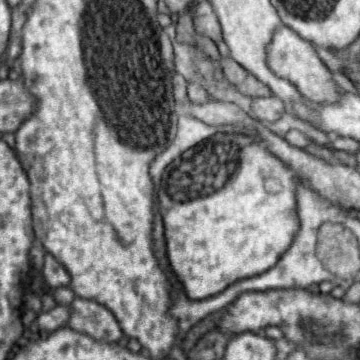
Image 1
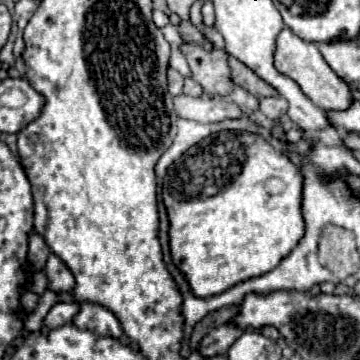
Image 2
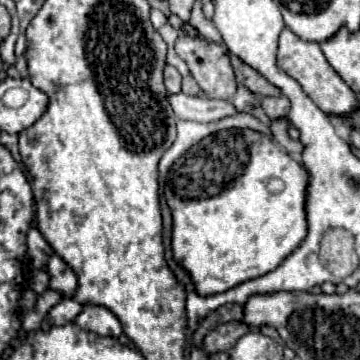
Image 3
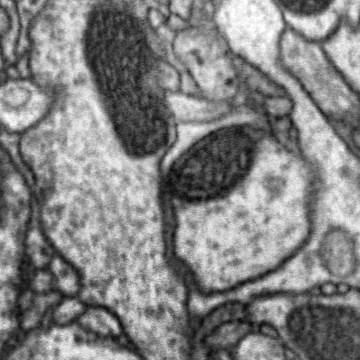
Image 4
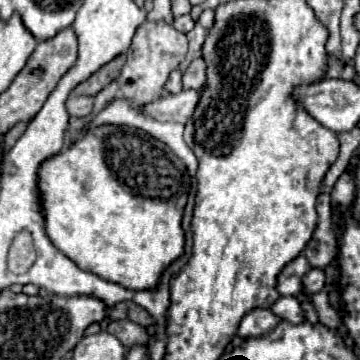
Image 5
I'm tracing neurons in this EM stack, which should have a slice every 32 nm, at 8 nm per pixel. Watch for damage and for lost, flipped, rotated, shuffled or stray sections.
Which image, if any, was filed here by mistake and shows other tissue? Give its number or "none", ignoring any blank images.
none

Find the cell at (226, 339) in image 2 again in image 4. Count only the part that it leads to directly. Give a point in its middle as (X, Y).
(227, 337)

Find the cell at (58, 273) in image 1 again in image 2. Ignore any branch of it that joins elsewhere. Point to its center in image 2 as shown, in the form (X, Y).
(60, 279)

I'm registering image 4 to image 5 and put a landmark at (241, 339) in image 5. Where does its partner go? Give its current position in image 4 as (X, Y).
(118, 339)

